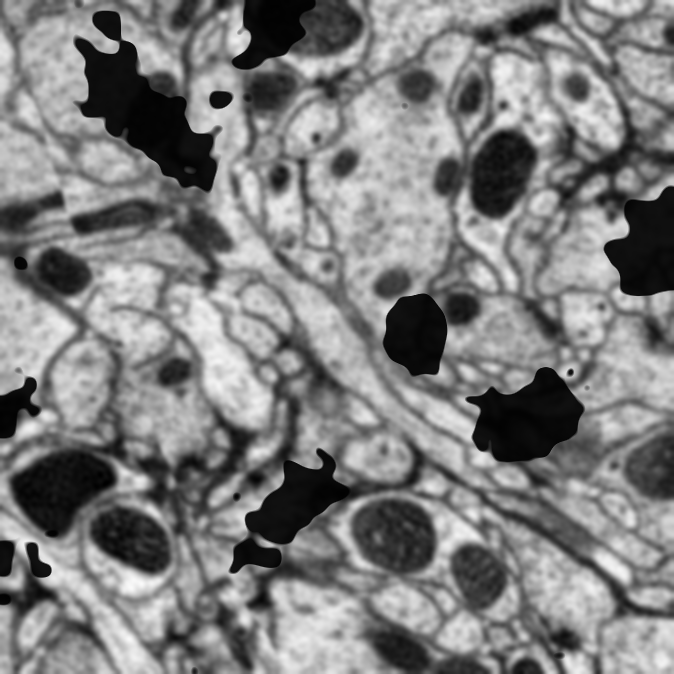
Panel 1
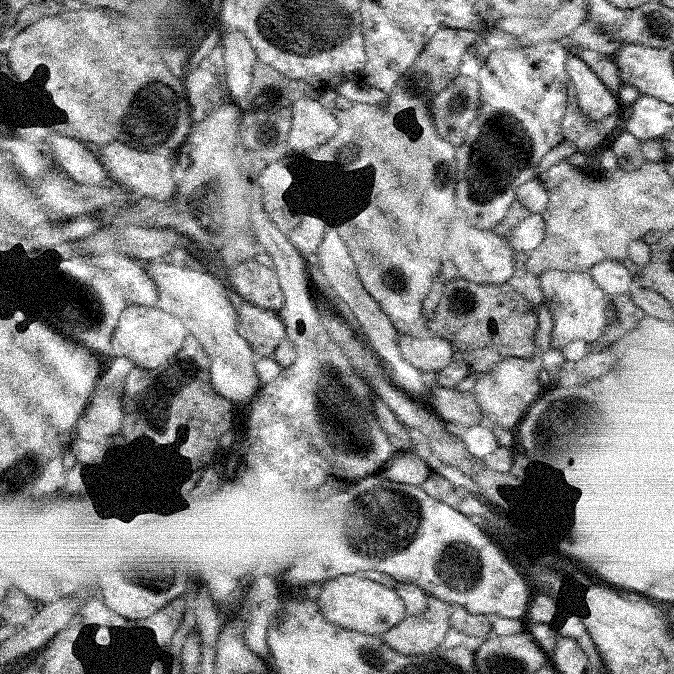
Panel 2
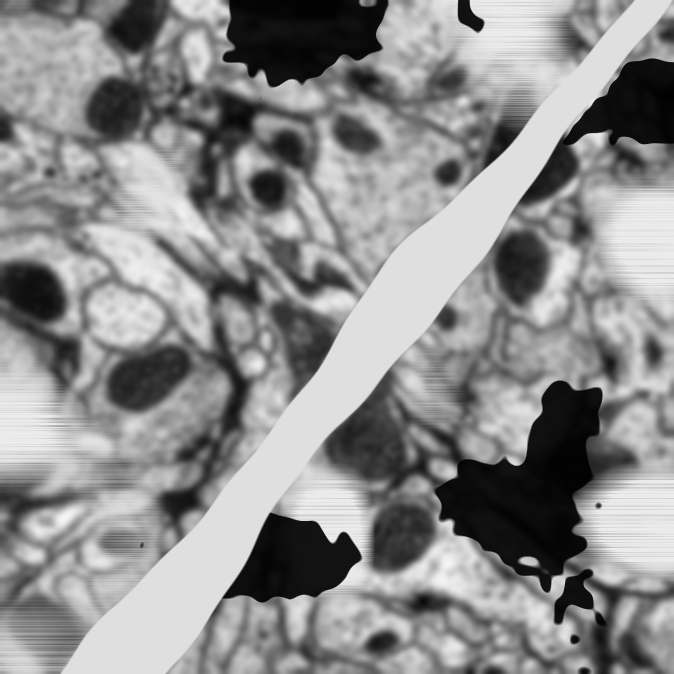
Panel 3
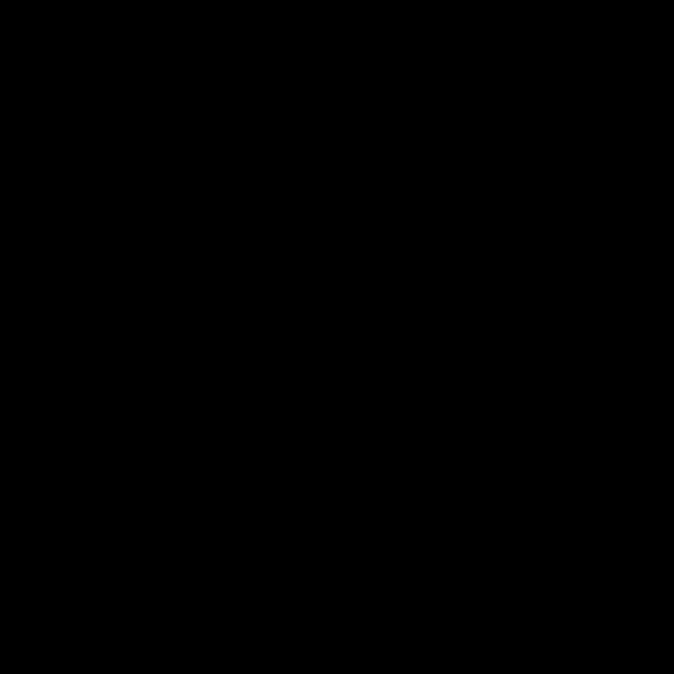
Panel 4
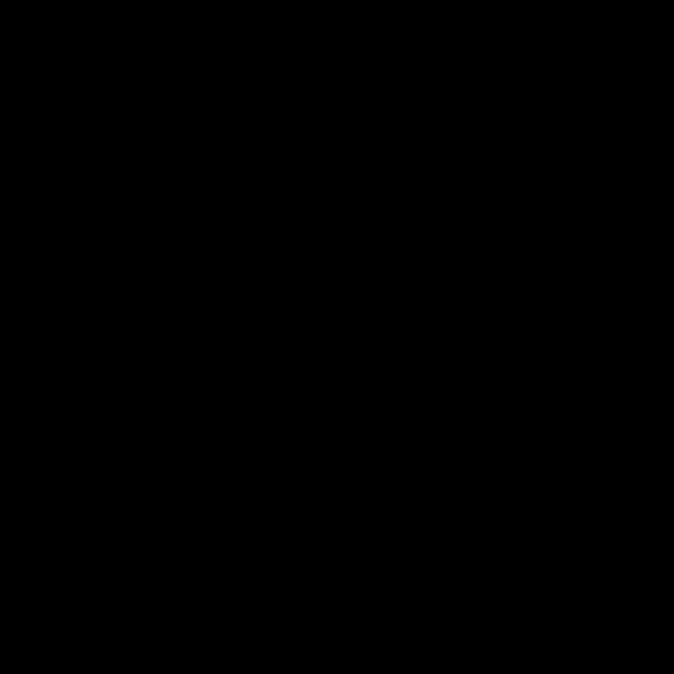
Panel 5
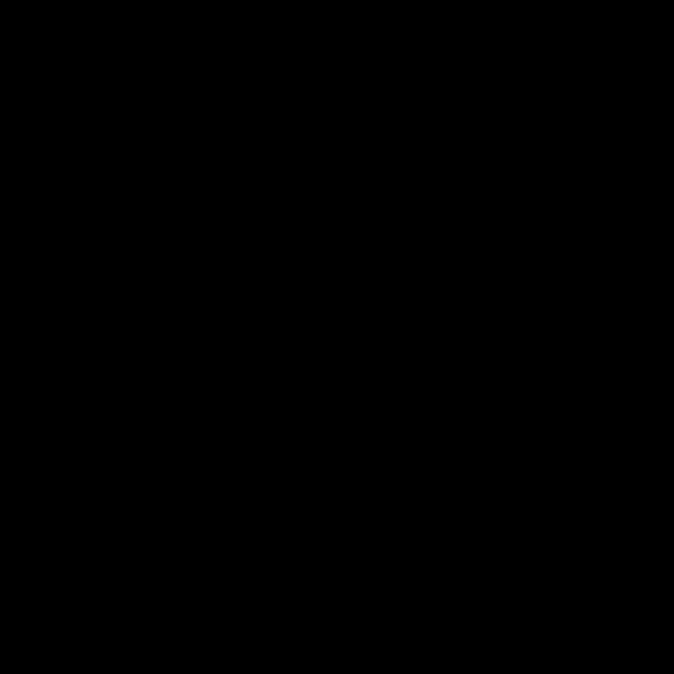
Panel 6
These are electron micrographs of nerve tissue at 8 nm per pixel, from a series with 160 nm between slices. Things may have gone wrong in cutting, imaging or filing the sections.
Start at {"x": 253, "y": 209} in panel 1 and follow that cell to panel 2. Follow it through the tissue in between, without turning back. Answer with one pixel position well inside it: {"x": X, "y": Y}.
{"x": 316, "y": 420}

